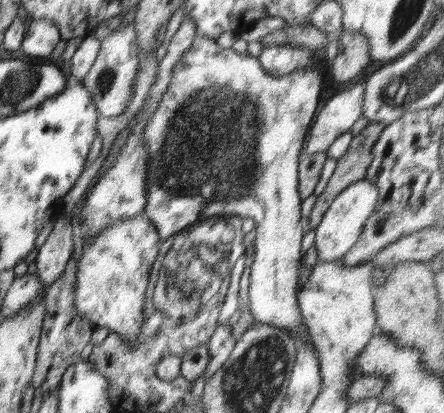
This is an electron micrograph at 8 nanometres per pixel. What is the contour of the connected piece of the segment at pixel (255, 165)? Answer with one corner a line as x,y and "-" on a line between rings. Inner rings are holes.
196,35
187,53
175,64
169,87
155,113
147,120
141,136
148,158
148,198
144,214
158,230
159,242
173,239
184,227
195,226
206,219
226,220
228,216
239,215
239,207
227,203
231,195
235,195
235,199
249,199
247,211
253,213
243,215
242,219
261,215
255,217
257,236
255,246
249,251
255,257
248,290
250,312
255,322
287,330
295,341
303,340
313,349
296,296
300,284
298,269
304,254
298,161
305,137
310,132
311,120
317,113
322,79
320,70
313,66
284,76
271,75
263,69
258,58
222,48
206,35

